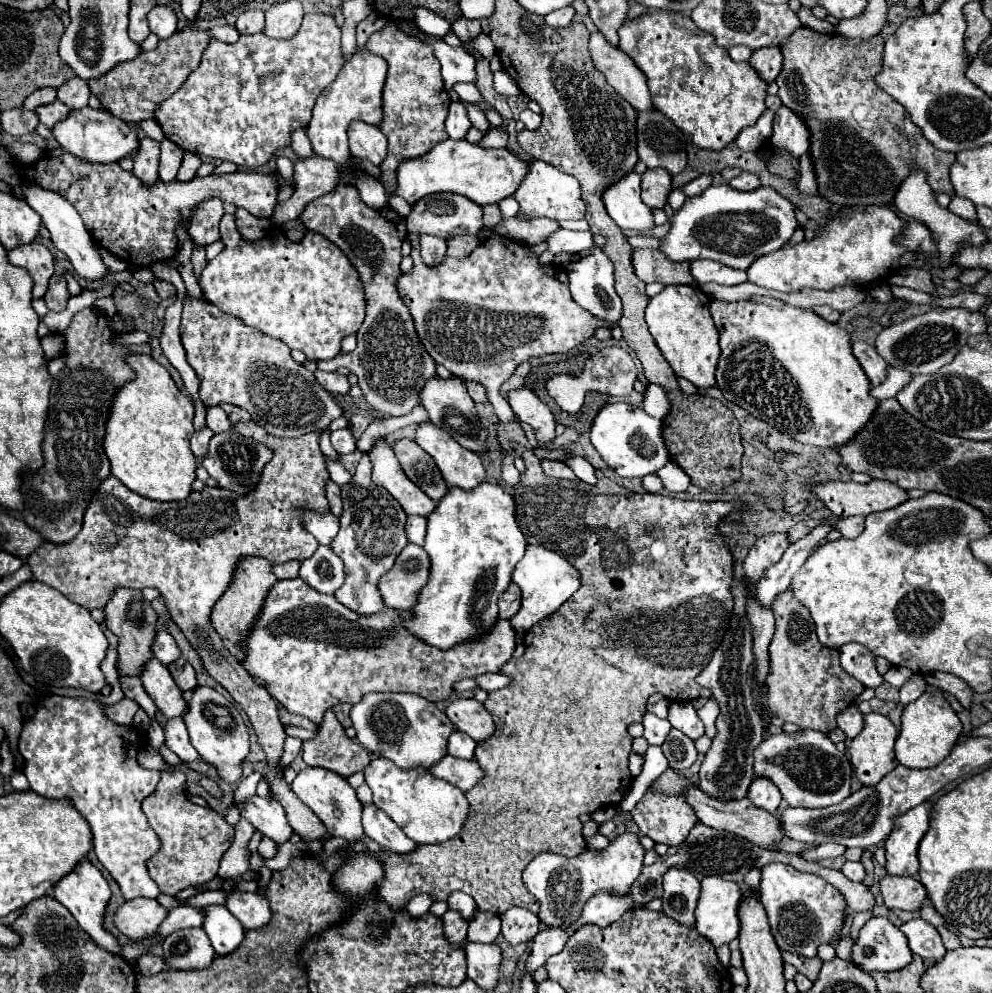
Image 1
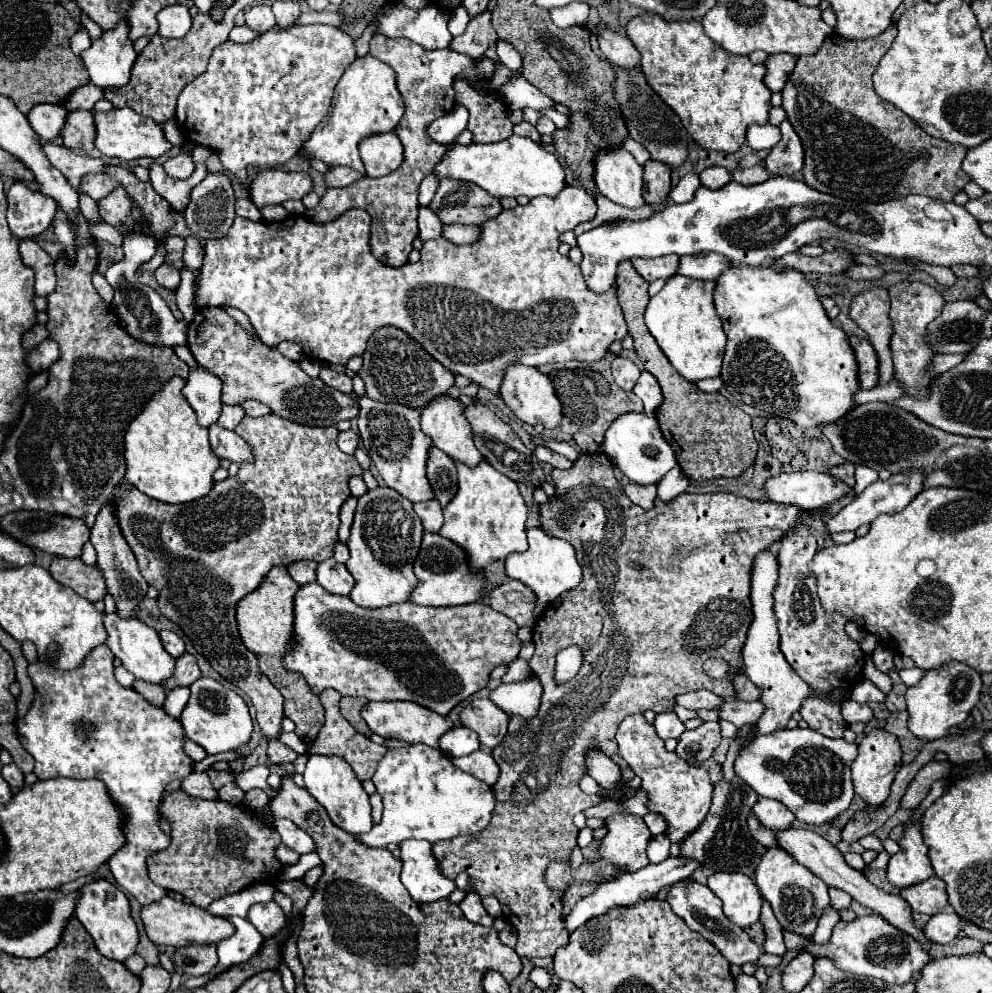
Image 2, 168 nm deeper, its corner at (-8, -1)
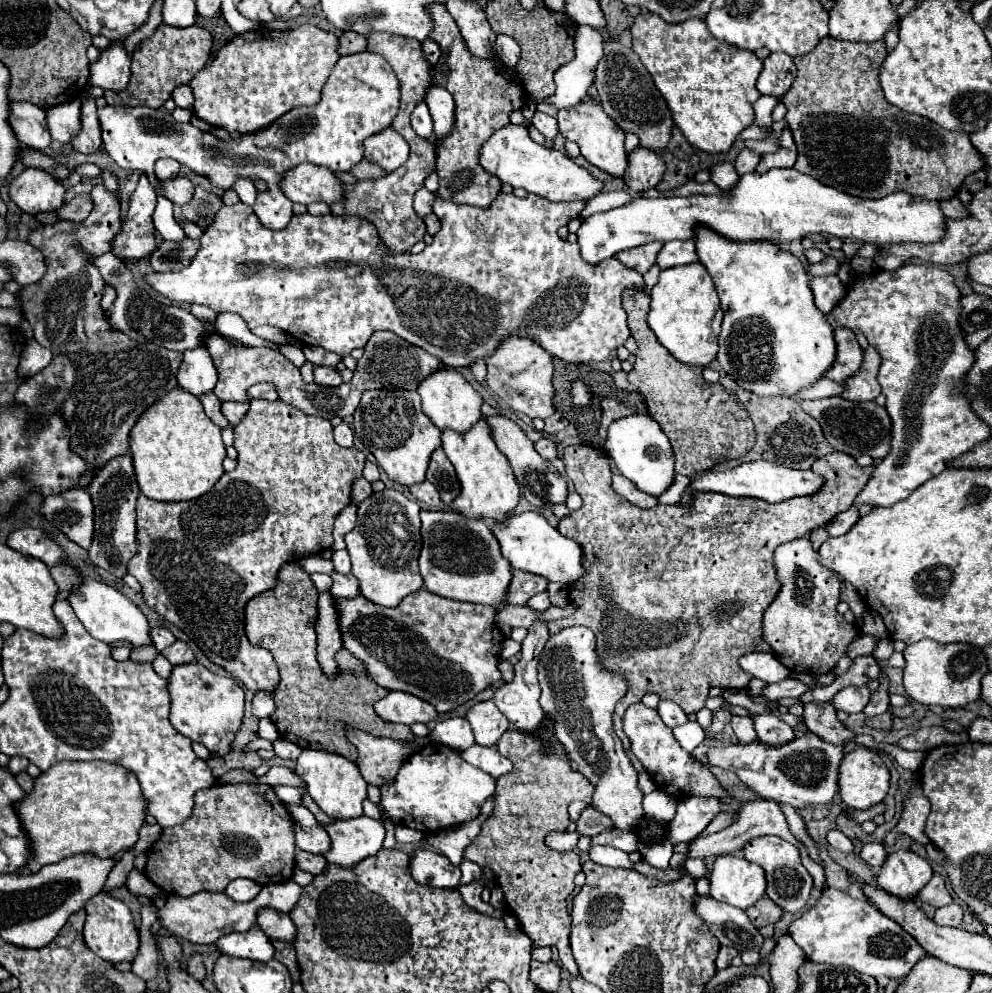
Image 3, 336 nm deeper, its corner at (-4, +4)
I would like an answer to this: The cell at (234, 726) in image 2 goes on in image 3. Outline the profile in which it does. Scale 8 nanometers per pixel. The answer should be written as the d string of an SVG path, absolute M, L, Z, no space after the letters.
M198 662L174 666L168 678L170 692L170 722L192 742L204 744L214 756L224 758L232 752L234 736L244 716L244 690L236 680L218 676Z

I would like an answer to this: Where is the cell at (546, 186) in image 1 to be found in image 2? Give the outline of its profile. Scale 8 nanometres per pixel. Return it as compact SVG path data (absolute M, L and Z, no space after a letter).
M566 185L556 197L534 197L528 205L518 205L516 209L510 211L502 211L496 219L490 219L488 223L482 223L482 237L478 243L462 247L462 245L454 245L450 241L446 241L444 237L434 239L434 241L426 241L422 251L420 251L420 261L418 263L406 263L402 267L386 267L380 265L378 259L374 259L374 255L370 253L368 247L368 235L370 235L370 215L366 211L360 209L352 209L346 211L344 215L340 215L340 219L332 221L332 223L312 223L302 215L292 215L282 223L268 223L268 221L260 221L260 223L252 223L244 217L236 217L234 225L230 227L228 235L224 239L216 239L216 241L206 241L206 255L204 255L204 265L200 269L202 279L198 285L198 293L196 293L196 301L198 307L222 307L222 305L230 305L240 309L242 313L248 315L252 327L256 329L256 333L260 335L260 339L268 345L268 347L276 347L280 341L288 339L288 341L296 341L304 347L304 355L308 359L316 359L316 361L324 361L324 363L338 363L338 365L346 365L350 357L354 355L362 355L366 349L366 341L370 337L370 333L374 329L378 329L380 325L394 325L404 329L408 335L412 335L412 339L416 339L432 357L436 357L446 369L450 369L454 375L464 375L468 379L472 379L476 385L486 387L488 391L492 391L494 395L500 395L500 385L504 379L504 373L508 371L510 365L530 365L530 367L540 367L544 363L560 363L560 361L600 361L602 355L608 351L612 341L622 341L626 337L626 321L622 315L622 309L616 301L616 289L608 291L608 295L592 295L592 291L588 291L584 287L584 277L582 277L582 269L580 265L574 265L568 257L558 253L558 237L564 231L572 231L578 223L584 221L592 221L596 215L596 201L594 197L590 197L582 187L574 187L574 185Z

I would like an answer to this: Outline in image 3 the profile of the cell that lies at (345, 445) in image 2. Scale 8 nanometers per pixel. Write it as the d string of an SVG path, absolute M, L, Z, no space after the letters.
M342 422L340 426L336 426L334 428L334 440L340 444L340 446L344 446L344 448L350 448L350 446L354 446L352 444L352 430L350 430L350 426L346 424L346 422Z

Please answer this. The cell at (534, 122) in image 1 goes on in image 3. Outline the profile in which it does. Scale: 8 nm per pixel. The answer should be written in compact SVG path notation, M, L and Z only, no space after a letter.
M534 112L532 124L534 124L546 138L554 138L554 136L558 134L558 122L556 122L556 118L552 118L552 116L548 116L548 114Z

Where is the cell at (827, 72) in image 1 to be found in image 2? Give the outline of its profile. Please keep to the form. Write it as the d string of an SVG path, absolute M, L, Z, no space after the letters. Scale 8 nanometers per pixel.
M890 25L884 33L866 41L850 41L834 33L824 39L816 53L798 57L796 69L782 89L782 107L786 109L806 151L806 163L802 169L804 181L820 193L860 203L884 203L906 195L926 195L940 201L952 201L952 197L970 181L960 169L966 155L964 147L932 139L924 129L920 129L920 125L916 125L916 121L892 103L880 99L874 91L872 73L892 45L896 33L896 25Z

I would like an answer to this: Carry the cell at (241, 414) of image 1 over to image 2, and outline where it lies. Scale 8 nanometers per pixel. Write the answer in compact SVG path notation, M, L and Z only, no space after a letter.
M254 399L252 401L242 401L240 407L246 411L248 417L262 417L262 415L268 415L268 407L264 407L262 403L256 403Z

